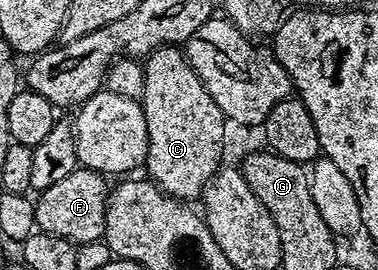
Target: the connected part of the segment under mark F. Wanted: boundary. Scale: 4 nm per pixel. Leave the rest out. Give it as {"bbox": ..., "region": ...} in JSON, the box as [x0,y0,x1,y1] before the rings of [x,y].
{"bbox":[35,167,109,246],"region":[[[76,167],[65,179],[42,190],[35,201],[35,224],[42,232],[68,237],[76,246],[100,240],[105,231],[105,215],[109,196],[108,178],[91,169]]]}

